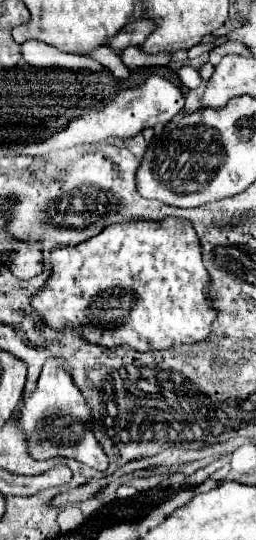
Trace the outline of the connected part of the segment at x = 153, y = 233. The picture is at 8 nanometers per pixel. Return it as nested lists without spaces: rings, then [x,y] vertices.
[[[167,218],[163,222],[139,222],[139,220],[133,220],[133,222],[127,222],[127,224],[113,224],[109,228],[105,228],[101,234],[89,238],[87,242],[83,244],[77,244],[77,246],[67,246],[67,248],[57,248],[53,254],[51,254],[51,260],[53,260],[53,272],[51,272],[51,278],[47,280],[47,286],[33,296],[33,308],[45,318],[47,326],[49,328],[55,328],[55,330],[63,330],[65,326],[75,326],[75,328],[81,328],[83,330],[83,336],[87,342],[91,344],[99,344],[99,346],[121,346],[121,344],[127,344],[135,350],[163,350],[163,348],[173,348],[173,346],[179,346],[179,344],[195,344],[195,342],[201,342],[209,336],[211,332],[211,324],[213,324],[213,318],[217,316],[217,310],[211,306],[209,298],[207,298],[207,290],[209,290],[209,274],[203,266],[203,260],[201,260],[201,246],[197,242],[197,234],[193,230],[193,226],[189,222],[181,222],[181,220],[175,220],[175,218]]]

